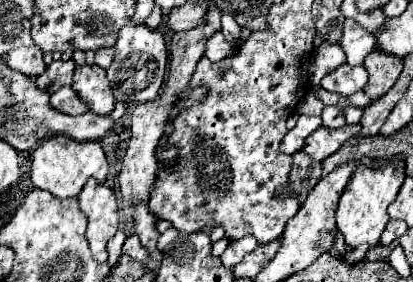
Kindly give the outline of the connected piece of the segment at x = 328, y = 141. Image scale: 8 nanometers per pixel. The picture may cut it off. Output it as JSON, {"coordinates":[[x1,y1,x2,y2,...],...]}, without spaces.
{"coordinates":[[345,124,343,128,317,128,307,140,305,140,305,146,303,146,303,152,309,154,313,160,317,162,323,162,327,156,335,154,343,142,347,142,349,138,357,136,361,132,361,126,355,124,355,126,349,126]]}

